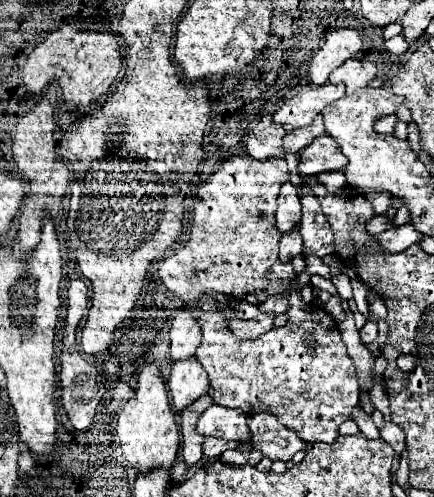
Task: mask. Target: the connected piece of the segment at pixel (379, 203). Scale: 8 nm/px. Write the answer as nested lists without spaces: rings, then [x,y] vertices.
[[[367,192],[367,194],[363,194],[363,196],[371,202],[371,206],[373,206],[373,214],[375,214],[375,216],[387,212],[391,196],[387,196],[385,192]]]

